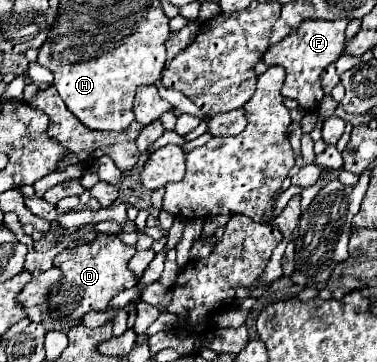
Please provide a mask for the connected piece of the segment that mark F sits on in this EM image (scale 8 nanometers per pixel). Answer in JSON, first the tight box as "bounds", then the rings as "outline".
{"bounds":[263,20,349,112],"outline":[[[305,20],[295,34],[289,34],[279,44],[271,46],[267,54],[263,56],[263,62],[267,66],[283,66],[285,68],[285,84],[281,88],[281,94],[287,98],[293,98],[299,102],[299,106],[307,112],[313,112],[319,108],[323,100],[323,88],[321,88],[321,72],[335,62],[345,48],[345,28],[349,20]]]}

